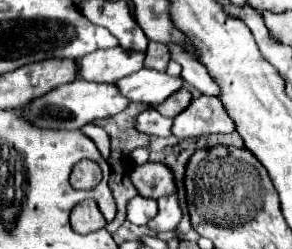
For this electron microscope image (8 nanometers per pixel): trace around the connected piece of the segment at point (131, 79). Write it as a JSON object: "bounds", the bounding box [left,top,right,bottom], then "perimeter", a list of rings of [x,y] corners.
{"bounds":[117,68,185,106],"perimeter":[[[143,68],[131,76],[125,76],[117,82],[121,94],[125,94],[131,102],[143,102],[149,106],[161,104],[165,98],[181,90],[185,80],[181,76],[169,76],[167,72],[157,72]]]}

